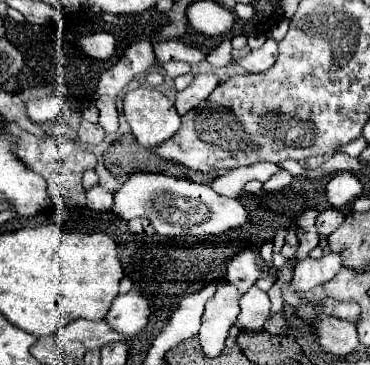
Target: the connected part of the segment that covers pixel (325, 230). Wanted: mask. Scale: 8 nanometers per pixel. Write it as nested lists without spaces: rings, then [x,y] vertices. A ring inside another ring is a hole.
[[[329,208],[329,210],[321,212],[321,214],[317,216],[317,230],[319,230],[321,238],[325,240],[329,234],[333,234],[333,232],[341,226],[343,220],[345,220],[345,214],[339,212],[339,210]]]

